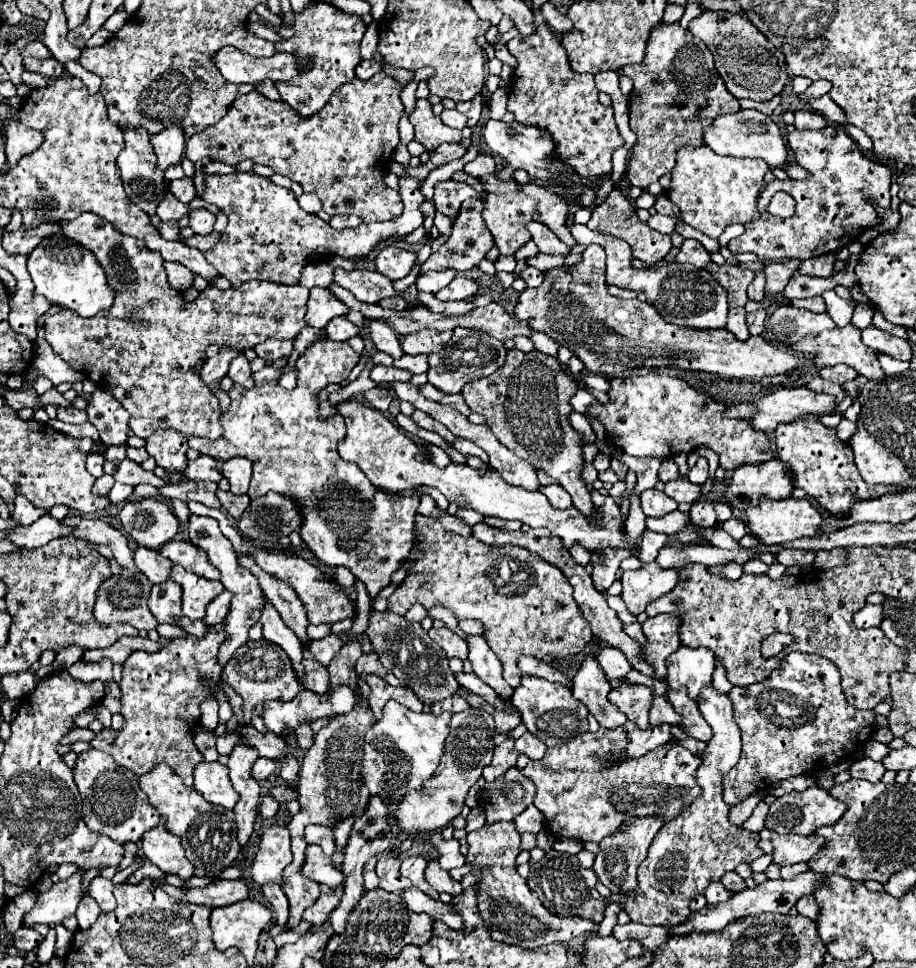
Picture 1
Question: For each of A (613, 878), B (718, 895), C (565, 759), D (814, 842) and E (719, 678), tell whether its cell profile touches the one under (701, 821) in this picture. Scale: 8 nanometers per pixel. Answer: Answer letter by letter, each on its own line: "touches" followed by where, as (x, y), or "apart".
A: touches (643, 860)
B: touches (710, 884)
C: touches (694, 798)
D: touches (759, 845)
E: touches (718, 690)

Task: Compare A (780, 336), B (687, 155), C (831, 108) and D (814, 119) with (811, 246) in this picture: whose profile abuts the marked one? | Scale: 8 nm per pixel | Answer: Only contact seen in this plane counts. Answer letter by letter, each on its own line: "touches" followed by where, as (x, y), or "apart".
A: apart
B: touches (756, 206)
C: touches (835, 123)
D: touches (812, 129)

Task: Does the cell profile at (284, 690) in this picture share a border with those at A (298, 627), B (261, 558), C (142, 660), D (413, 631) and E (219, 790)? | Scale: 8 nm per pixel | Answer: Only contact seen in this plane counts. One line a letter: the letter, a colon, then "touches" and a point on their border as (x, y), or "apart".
A: apart
B: apart
C: touches (220, 673)
D: apart
E: apart

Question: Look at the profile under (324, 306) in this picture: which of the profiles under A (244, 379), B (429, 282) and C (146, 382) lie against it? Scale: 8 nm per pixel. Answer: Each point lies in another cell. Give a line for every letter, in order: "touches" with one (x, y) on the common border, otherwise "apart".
A: apart
B: apart
C: touches (307, 308)

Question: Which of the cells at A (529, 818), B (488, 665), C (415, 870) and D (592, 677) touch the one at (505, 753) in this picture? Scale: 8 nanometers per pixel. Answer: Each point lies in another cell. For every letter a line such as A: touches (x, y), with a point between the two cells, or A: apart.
A: apart
B: apart
C: apart
D: apart

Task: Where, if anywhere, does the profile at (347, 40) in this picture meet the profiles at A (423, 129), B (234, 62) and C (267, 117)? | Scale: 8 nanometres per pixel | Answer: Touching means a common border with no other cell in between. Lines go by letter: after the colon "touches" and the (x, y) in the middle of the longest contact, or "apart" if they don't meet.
A: apart
B: touches (293, 77)
C: touches (320, 108)

